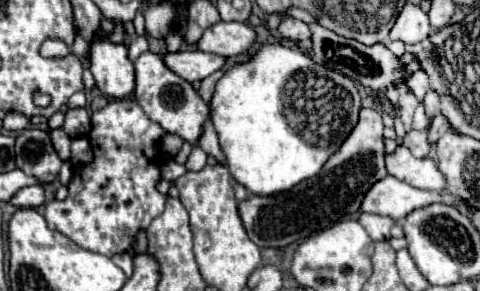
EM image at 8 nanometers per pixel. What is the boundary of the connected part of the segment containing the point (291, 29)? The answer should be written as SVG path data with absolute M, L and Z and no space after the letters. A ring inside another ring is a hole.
M286 18L286 20L282 20L282 24L280 24L278 30L280 30L280 34L282 34L284 38L290 38L290 40L294 40L294 42L302 42L302 40L312 38L312 32L310 32L308 24L304 24L302 20L296 20L296 18Z

